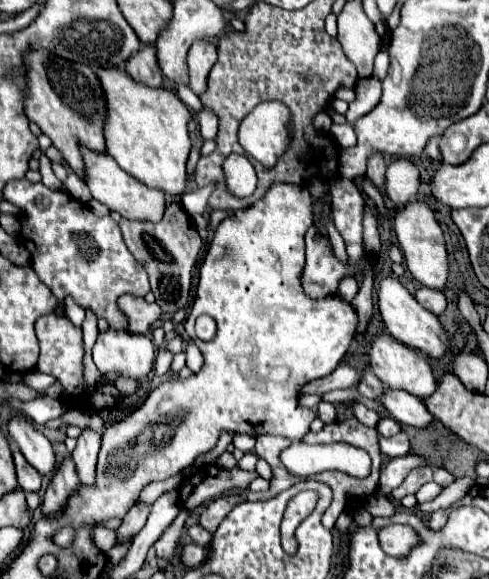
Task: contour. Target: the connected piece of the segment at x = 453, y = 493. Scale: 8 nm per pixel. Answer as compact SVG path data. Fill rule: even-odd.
M457 479L453 481L449 487L443 489L443 493L433 501L433 503L423 503L423 505L417 505L417 509L421 513L433 513L437 509L447 509L451 507L455 501L459 501L471 487L473 487L473 479Z

